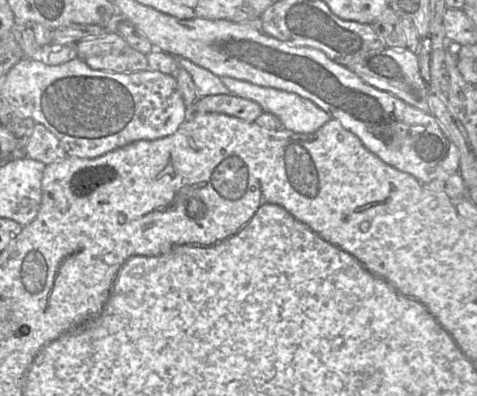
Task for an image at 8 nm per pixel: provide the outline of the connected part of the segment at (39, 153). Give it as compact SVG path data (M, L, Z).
M36 124L27 144L26 157L45 165L54 163L66 156L59 139L46 127Z

